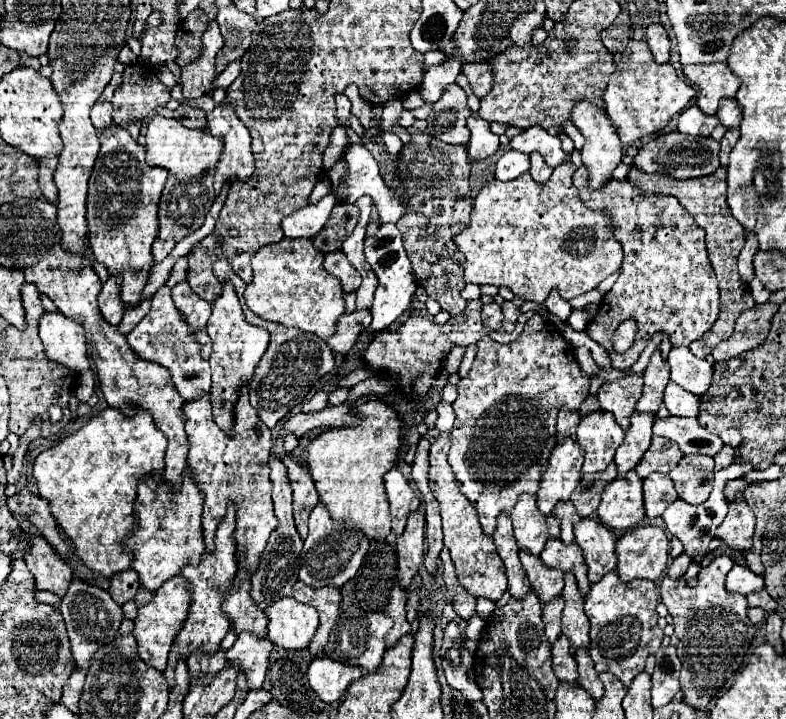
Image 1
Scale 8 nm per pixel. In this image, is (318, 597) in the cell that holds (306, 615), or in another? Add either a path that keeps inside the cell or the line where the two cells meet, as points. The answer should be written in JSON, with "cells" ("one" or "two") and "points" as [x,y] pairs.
{"cells":"two","points":[[292,597],[302,604],[313,606],[319,614],[318,629],[307,648]]}

